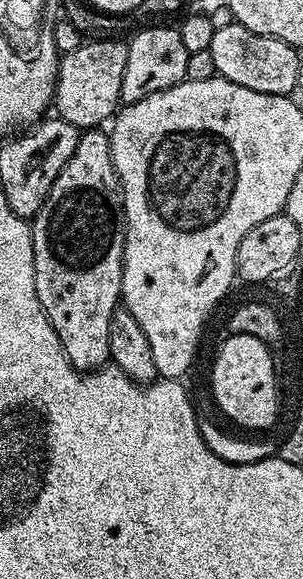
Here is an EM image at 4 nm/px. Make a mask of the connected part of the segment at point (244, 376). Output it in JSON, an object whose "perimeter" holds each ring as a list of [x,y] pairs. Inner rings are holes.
{"perimeter":[[[234,334],[224,339],[212,365],[212,393],[217,407],[244,429],[271,430],[278,416],[278,386],[271,351],[254,335]]]}

